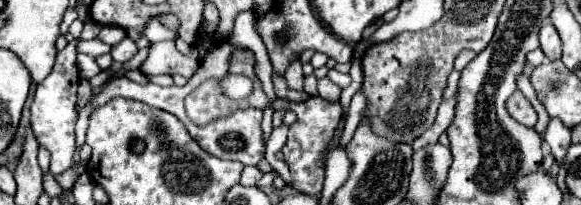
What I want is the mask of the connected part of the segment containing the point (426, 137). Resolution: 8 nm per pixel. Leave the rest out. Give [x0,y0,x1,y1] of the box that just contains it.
[413,96,457,150]

